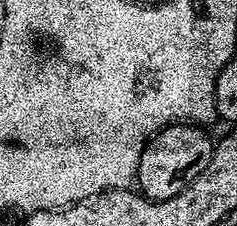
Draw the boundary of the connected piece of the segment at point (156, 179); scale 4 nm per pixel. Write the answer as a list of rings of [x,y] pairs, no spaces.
[[[189,122],[170,124],[162,128],[146,142],[146,148],[140,154],[138,174],[136,177],[137,191],[150,200],[167,200],[176,198],[180,190],[184,190],[208,166],[214,153],[215,141],[210,140],[205,127]]]

